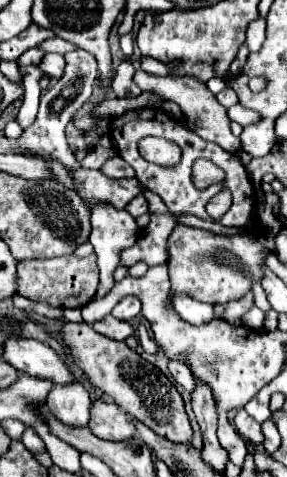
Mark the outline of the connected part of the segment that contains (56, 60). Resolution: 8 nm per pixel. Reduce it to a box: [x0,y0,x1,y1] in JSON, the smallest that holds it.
[39,53,66,80]

